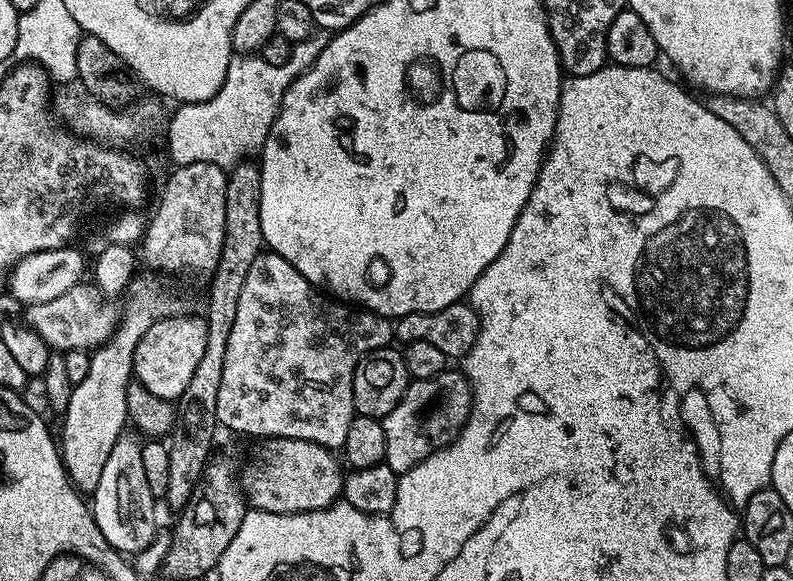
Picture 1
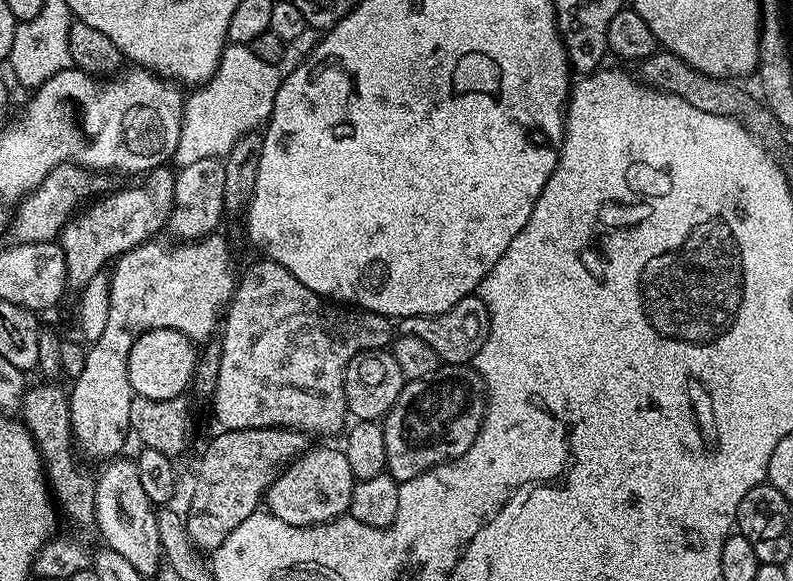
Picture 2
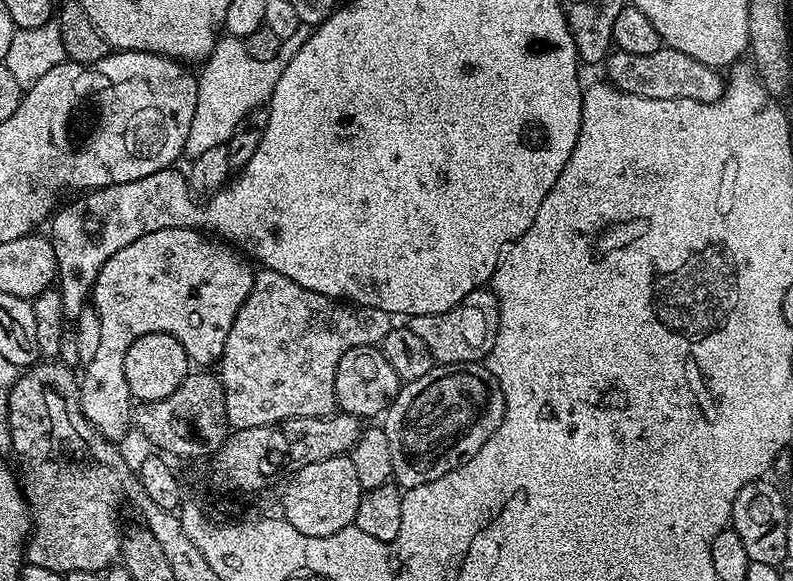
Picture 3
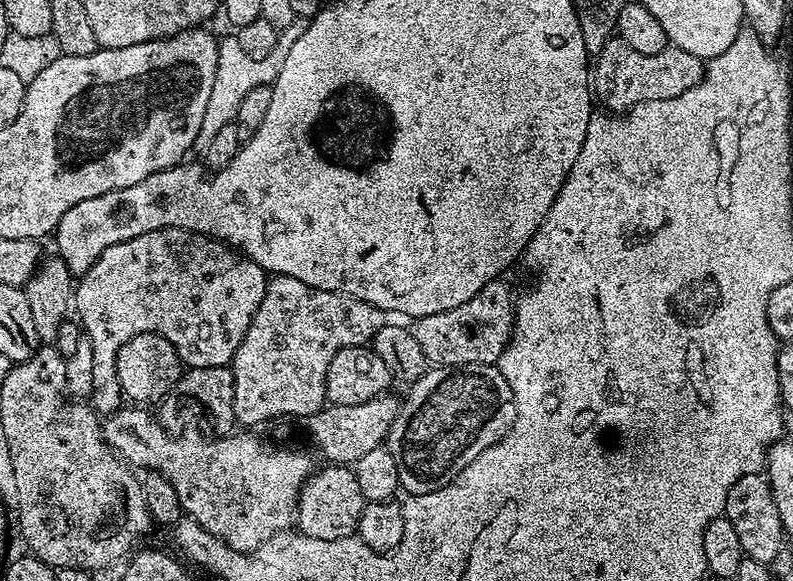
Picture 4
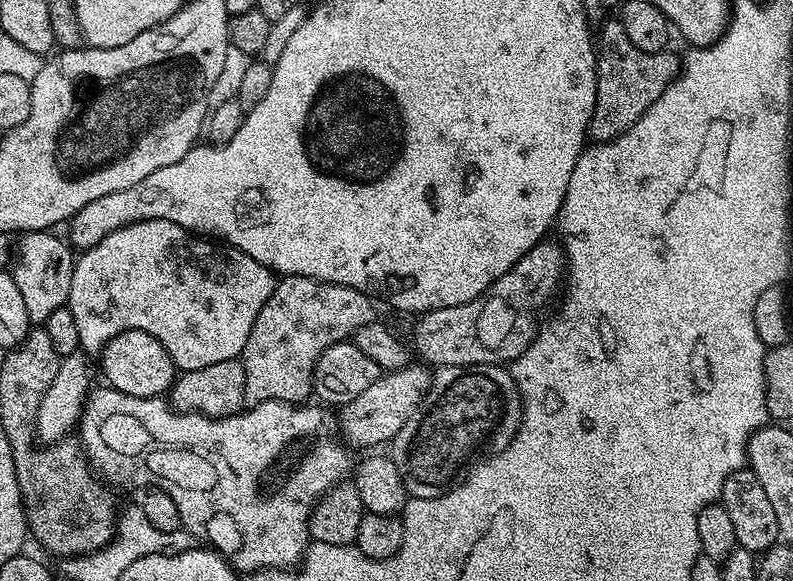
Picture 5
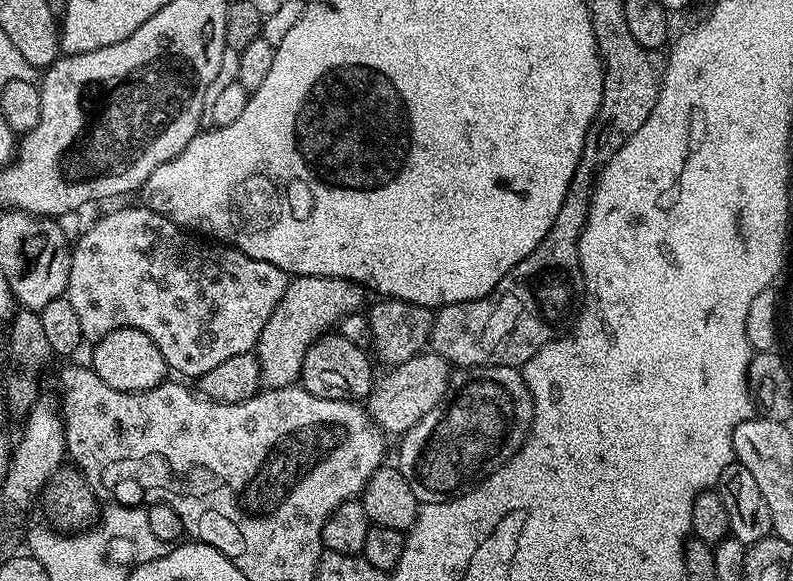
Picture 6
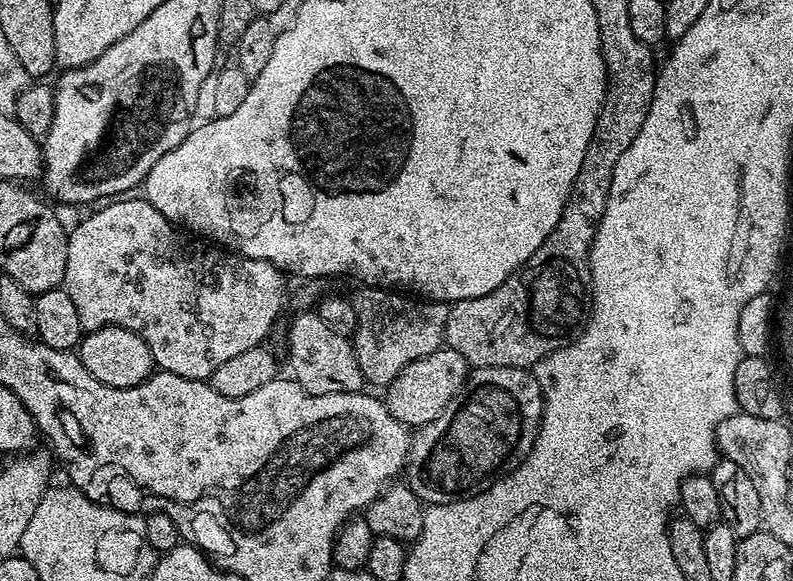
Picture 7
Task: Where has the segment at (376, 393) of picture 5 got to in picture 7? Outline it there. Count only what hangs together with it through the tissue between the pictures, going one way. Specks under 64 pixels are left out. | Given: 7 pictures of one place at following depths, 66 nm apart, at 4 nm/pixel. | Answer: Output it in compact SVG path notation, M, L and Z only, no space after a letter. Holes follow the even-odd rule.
M441 346L437 352L431 352L420 360L415 360L387 385L386 403L390 414L398 418L398 422L407 424L409 429L415 430L426 422L434 422L442 410L460 393L460 388L468 381L470 365L462 354L453 348Z

